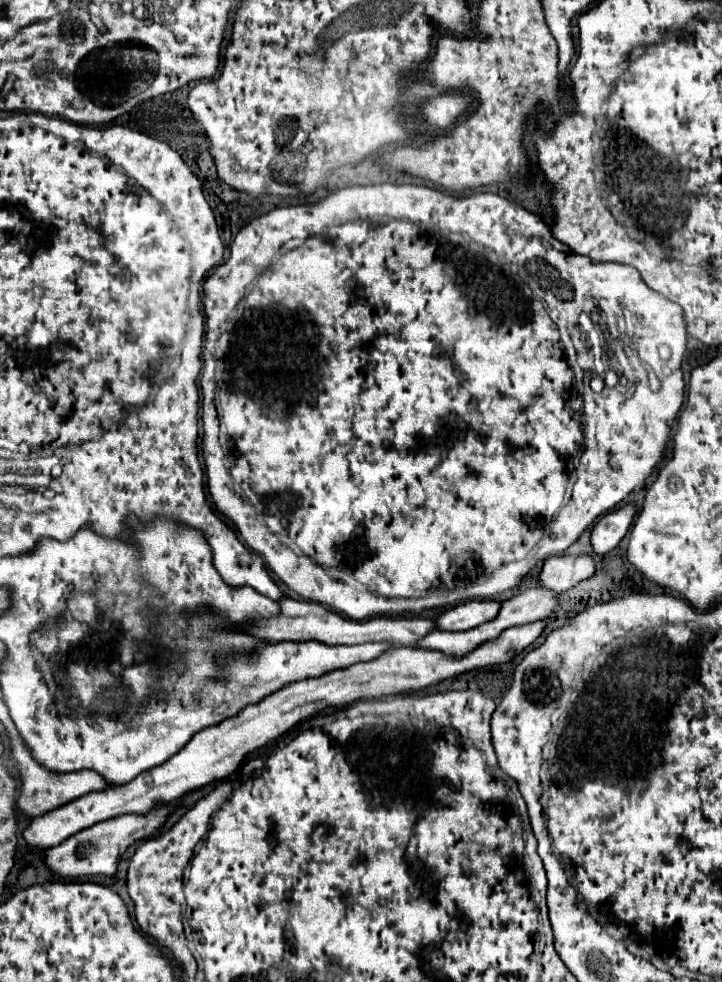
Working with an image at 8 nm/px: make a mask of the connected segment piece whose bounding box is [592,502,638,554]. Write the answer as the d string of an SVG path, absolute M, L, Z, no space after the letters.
M624 504L622 508L614 510L612 514L604 514L594 530L592 530L592 548L596 554L606 554L612 548L620 544L620 540L626 536L634 516L636 516L636 504Z

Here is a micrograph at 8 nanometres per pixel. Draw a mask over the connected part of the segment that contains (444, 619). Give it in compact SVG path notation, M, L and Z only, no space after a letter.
M472 600L458 604L436 618L440 630L470 630L476 628L500 612L500 602L496 600Z

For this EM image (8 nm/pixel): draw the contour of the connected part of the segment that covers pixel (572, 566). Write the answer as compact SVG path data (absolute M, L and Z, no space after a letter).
M590 554L578 556L552 556L544 562L540 572L542 586L554 590L556 594L566 592L568 588L576 586L580 580L586 580L594 574L596 562Z

